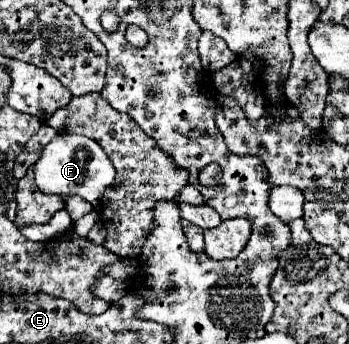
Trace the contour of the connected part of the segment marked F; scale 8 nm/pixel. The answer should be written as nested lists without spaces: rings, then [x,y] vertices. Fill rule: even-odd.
[[[59,133],[41,153],[39,161],[35,163],[35,185],[43,193],[59,193],[59,195],[79,195],[99,205],[99,199],[103,197],[103,191],[113,183],[115,169],[101,149],[101,145],[89,137],[83,135],[69,135]]]

